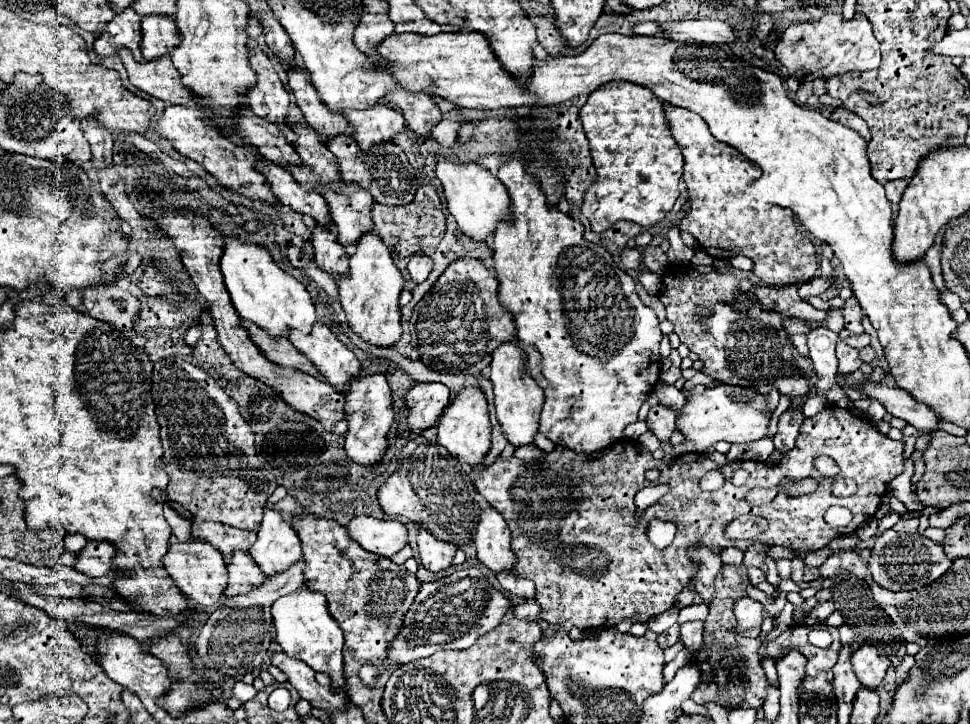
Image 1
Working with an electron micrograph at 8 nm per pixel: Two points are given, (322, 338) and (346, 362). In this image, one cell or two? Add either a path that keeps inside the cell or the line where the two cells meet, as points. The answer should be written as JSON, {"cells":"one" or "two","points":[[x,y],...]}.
{"cells":"one","points":[[336,358]]}

